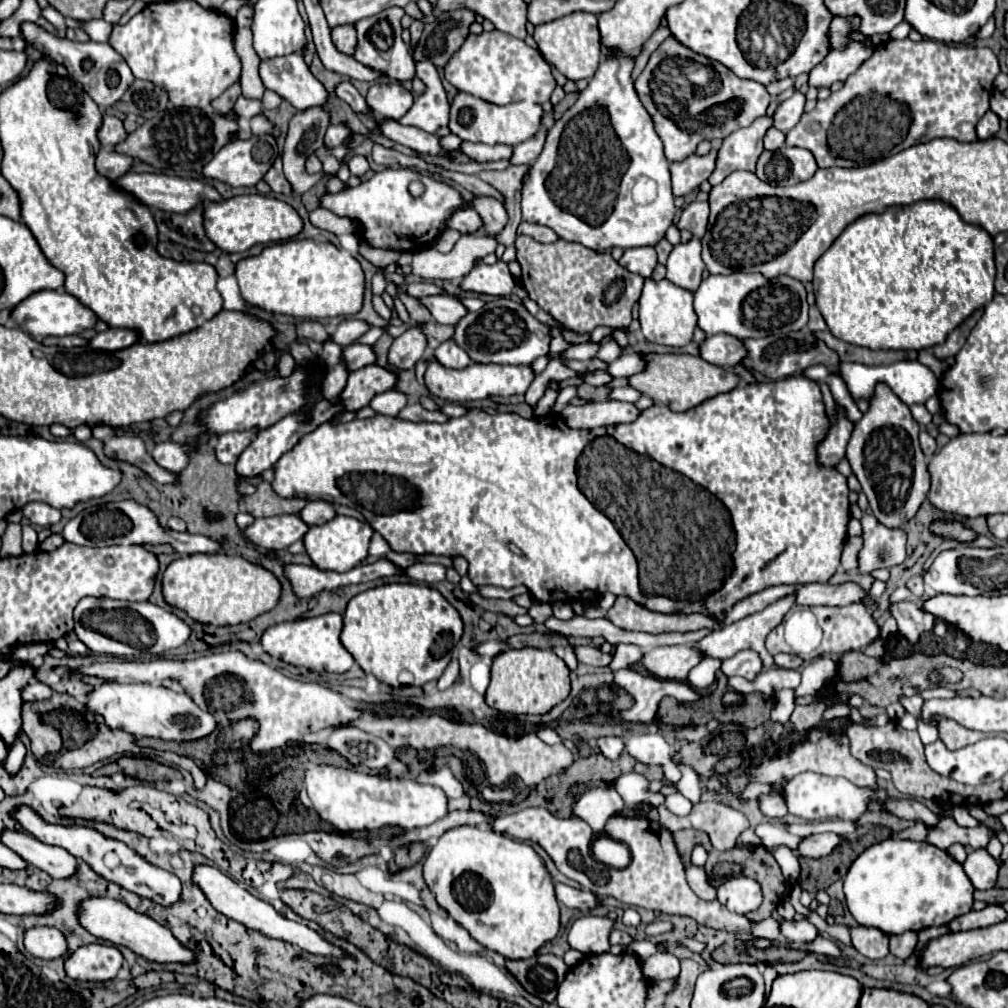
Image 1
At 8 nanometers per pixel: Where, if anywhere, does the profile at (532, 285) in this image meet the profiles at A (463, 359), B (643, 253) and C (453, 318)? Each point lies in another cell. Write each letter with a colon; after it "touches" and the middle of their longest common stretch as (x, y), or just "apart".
A: apart
B: touches (629, 270)
C: apart

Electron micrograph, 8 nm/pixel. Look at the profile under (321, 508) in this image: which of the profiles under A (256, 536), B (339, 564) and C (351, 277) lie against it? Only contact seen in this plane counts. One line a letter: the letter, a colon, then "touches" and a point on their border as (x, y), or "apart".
A: touches (303, 521)
B: touches (324, 523)
C: apart

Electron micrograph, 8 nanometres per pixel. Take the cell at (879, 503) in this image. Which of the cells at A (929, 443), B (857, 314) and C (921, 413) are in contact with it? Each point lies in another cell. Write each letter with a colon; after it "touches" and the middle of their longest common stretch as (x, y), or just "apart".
A: touches (920, 445)
B: apart
C: touches (913, 417)

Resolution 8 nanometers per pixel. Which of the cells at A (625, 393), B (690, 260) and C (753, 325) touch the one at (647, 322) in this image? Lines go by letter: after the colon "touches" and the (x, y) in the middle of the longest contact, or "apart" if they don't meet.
A: apart
B: touches (678, 285)
C: touches (694, 309)

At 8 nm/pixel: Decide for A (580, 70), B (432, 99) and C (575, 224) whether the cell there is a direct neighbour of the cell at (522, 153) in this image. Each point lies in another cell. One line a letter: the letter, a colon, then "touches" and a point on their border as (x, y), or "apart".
A: apart
B: apart
C: touches (542, 147)

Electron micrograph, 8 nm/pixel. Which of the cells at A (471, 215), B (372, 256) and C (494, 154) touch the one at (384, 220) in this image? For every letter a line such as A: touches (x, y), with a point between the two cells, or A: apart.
A: touches (452, 213)
B: touches (379, 247)
C: apart

